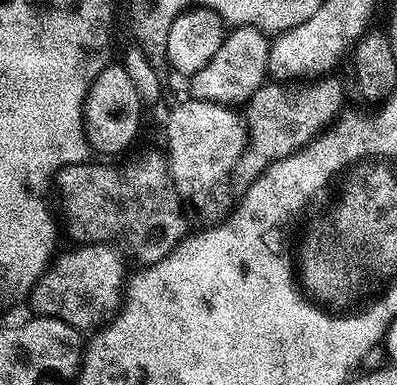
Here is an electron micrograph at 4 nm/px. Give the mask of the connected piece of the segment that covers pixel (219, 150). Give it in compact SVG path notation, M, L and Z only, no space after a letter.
M187 99L168 113L164 133L168 136L168 173L180 192L181 202L193 205L204 217L220 219L233 208L234 197L228 194L233 184L236 164L248 146L248 126L230 105Z

